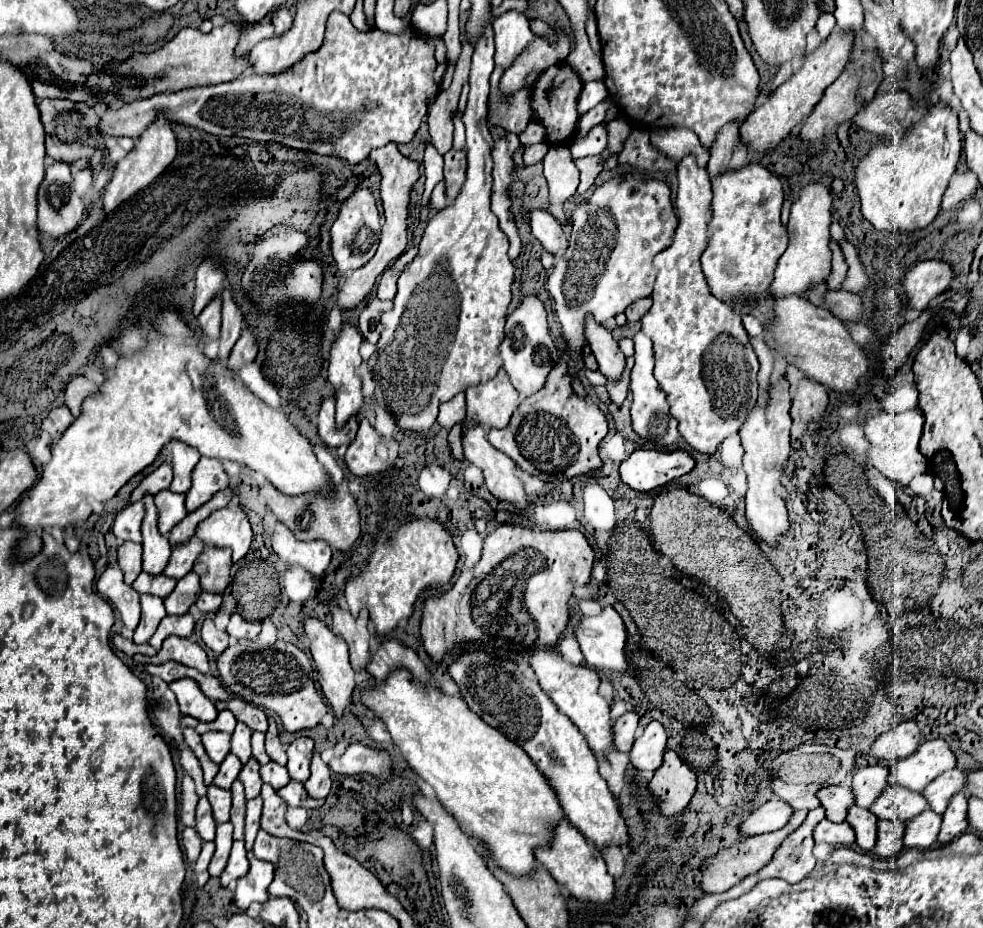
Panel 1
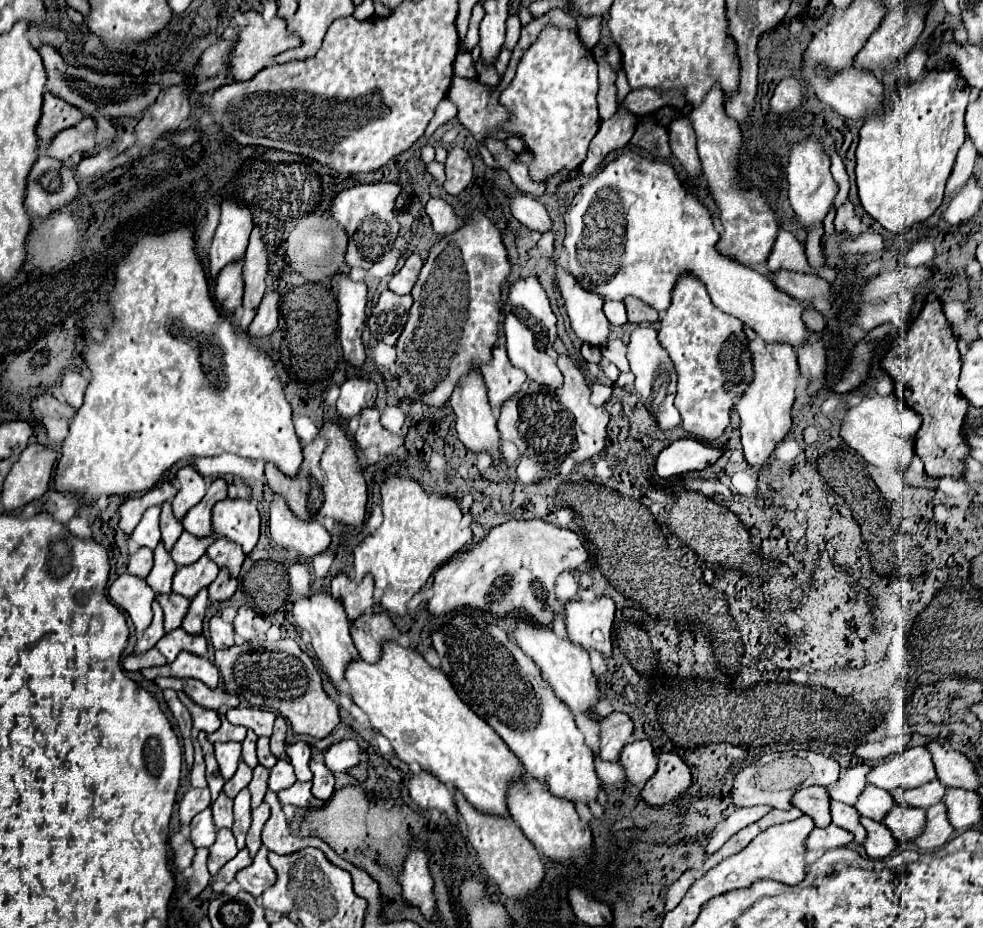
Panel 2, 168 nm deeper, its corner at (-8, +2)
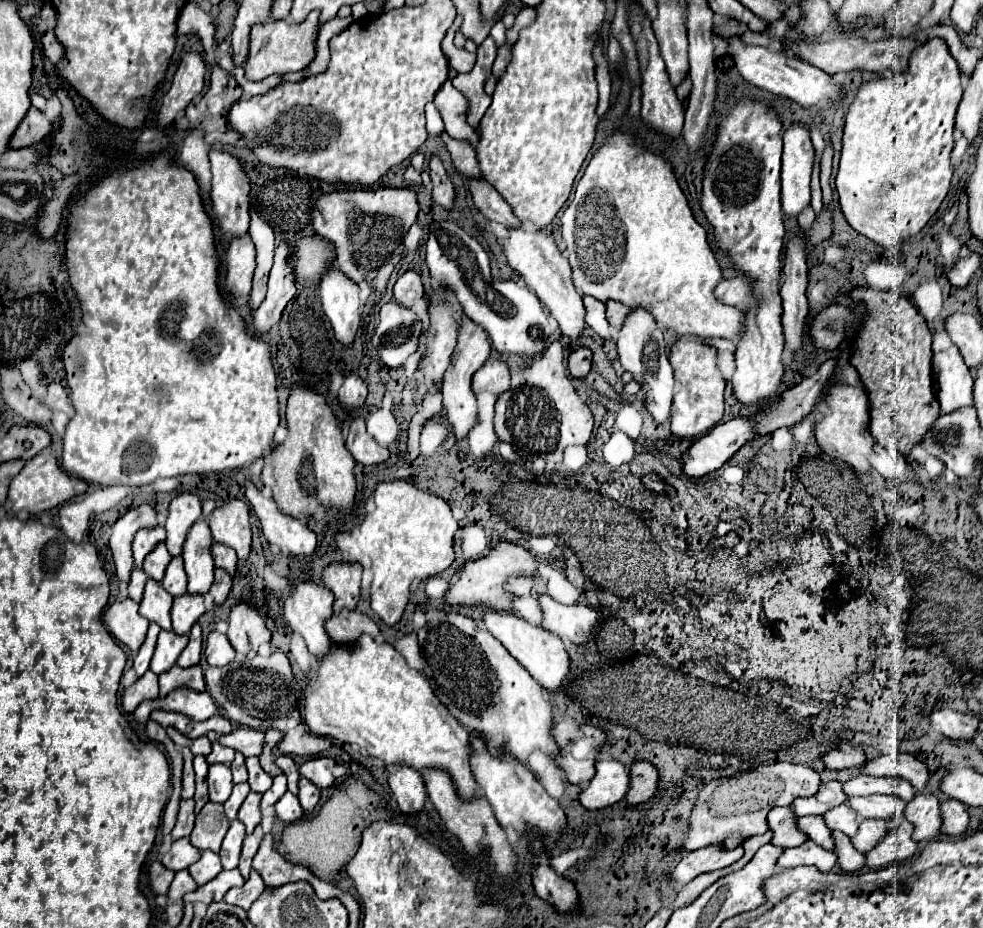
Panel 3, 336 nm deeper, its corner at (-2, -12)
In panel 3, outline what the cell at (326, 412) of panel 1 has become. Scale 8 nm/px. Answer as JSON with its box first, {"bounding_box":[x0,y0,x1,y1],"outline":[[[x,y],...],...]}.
{"bounding_box":[339,374,367,408],"outline":[[[349,374],[345,376],[343,386],[339,388],[339,402],[345,408],[359,408],[365,404],[367,398],[367,384],[363,378],[359,378],[357,374]]]}

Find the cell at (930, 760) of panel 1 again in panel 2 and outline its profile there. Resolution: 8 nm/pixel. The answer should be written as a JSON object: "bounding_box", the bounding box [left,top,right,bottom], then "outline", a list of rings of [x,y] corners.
{"bounding_box":[867,746,935,792],"outline":[[[925,746],[905,748],[899,754],[873,764],[873,770],[867,776],[869,784],[889,792],[895,788],[917,788],[935,778],[933,758]]]}

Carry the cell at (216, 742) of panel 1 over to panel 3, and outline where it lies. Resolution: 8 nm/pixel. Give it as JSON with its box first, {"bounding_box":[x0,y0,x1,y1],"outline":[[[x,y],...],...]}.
{"bounding_box":[207,764,233,802],"outline":[[[223,764],[209,766],[207,784],[209,784],[209,800],[211,802],[225,802],[231,794],[231,788],[233,788],[229,766],[223,766]]]}

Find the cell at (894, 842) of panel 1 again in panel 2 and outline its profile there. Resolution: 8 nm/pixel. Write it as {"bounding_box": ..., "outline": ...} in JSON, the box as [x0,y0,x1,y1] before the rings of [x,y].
{"bounding_box":[861,818,897,858],"outline":[[[861,818],[861,824],[867,830],[867,840],[865,840],[865,852],[869,854],[869,858],[887,858],[889,854],[895,852],[897,848],[897,840],[893,840],[893,834],[889,832],[889,828],[885,828],[885,824],[869,820],[869,818]]]}

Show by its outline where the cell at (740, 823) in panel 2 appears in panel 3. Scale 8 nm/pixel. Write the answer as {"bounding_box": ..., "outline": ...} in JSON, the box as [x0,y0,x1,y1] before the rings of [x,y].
{"bounding_box":[669,846,741,890],"outline":[[[717,846],[689,852],[681,858],[681,862],[675,866],[673,874],[669,876],[669,886],[673,890],[681,890],[687,882],[697,878],[699,874],[731,866],[739,858],[741,858],[741,846],[737,846],[735,850],[727,850],[727,852]]]}

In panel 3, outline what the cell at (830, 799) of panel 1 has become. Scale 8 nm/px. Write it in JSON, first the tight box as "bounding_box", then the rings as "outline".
{"bounding_box":[767,806,807,848],"outline":[[[789,806],[785,808],[773,808],[767,816],[767,824],[769,824],[769,830],[773,832],[773,840],[771,844],[773,846],[779,846],[779,848],[795,848],[795,846],[801,846],[807,836],[803,832],[799,832],[797,824],[795,824],[795,816],[791,812]]]}

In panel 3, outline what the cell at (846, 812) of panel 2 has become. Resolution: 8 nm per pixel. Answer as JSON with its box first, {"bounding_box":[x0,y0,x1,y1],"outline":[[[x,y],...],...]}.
{"bounding_box":[797,816,835,850],"outline":[[[803,816],[803,818],[797,818],[797,826],[817,846],[821,846],[825,850],[833,850],[835,848],[833,838],[831,838],[831,830],[825,826],[821,816]]]}

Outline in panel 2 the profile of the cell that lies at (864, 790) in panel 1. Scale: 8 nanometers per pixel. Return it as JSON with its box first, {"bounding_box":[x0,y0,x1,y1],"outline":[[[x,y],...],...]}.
{"bounding_box":[827,764,871,806],"outline":[[[857,764],[853,768],[849,768],[847,772],[843,772],[841,778],[839,778],[839,782],[827,788],[831,800],[839,800],[839,802],[855,806],[857,804],[857,796],[867,786],[865,774],[869,774],[869,768],[871,768],[869,764]]]}

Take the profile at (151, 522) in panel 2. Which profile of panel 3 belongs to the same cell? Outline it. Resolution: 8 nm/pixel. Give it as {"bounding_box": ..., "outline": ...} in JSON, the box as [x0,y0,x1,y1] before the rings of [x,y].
{"bounding_box":[133,526,165,568],"outline":[[[157,526],[153,530],[139,530],[133,540],[133,556],[135,556],[135,568],[141,568],[145,556],[159,544],[165,542],[165,528]]]}

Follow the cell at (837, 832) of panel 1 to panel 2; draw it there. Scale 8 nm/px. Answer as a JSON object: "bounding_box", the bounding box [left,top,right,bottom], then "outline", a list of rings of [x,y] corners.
{"bounding_box":[807,824,853,850],"outline":[[[835,824],[827,826],[827,828],[815,828],[809,838],[807,838],[807,848],[809,850],[817,850],[817,848],[823,848],[823,850],[831,850],[831,848],[839,848],[839,846],[845,846],[853,840],[853,836],[849,836],[849,832],[837,828]]]}

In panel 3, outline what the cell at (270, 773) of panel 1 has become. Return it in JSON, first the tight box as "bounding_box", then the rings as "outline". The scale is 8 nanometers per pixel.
{"bounding_box":[261,774,287,808],"outline":[[[283,774],[275,776],[273,778],[273,786],[263,794],[263,800],[261,800],[261,808],[267,808],[267,806],[273,806],[283,794],[287,792],[287,778]]]}

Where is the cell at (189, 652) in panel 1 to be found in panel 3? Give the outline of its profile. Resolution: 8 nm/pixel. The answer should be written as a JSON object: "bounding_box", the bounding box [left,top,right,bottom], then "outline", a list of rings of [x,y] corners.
{"bounding_box":[133,688,217,724],"outline":[[[179,688],[173,690],[167,698],[157,698],[151,702],[143,702],[139,710],[133,712],[137,724],[145,724],[149,720],[151,710],[169,710],[169,712],[179,712],[195,722],[203,722],[211,716],[217,714],[217,706],[209,692],[193,692],[189,688]]]}

